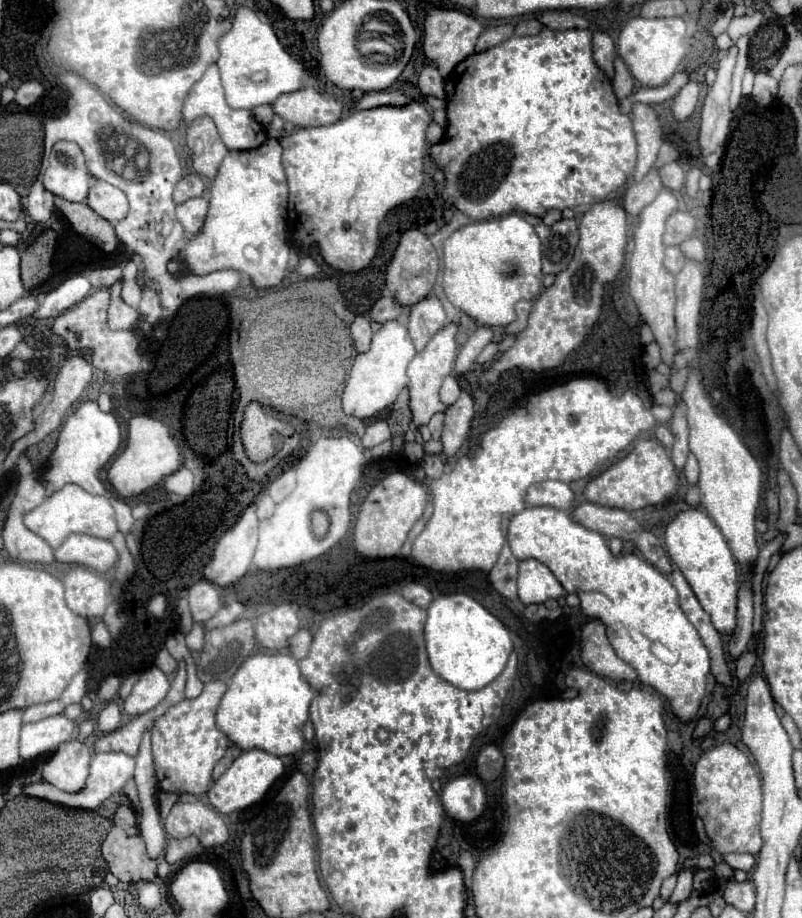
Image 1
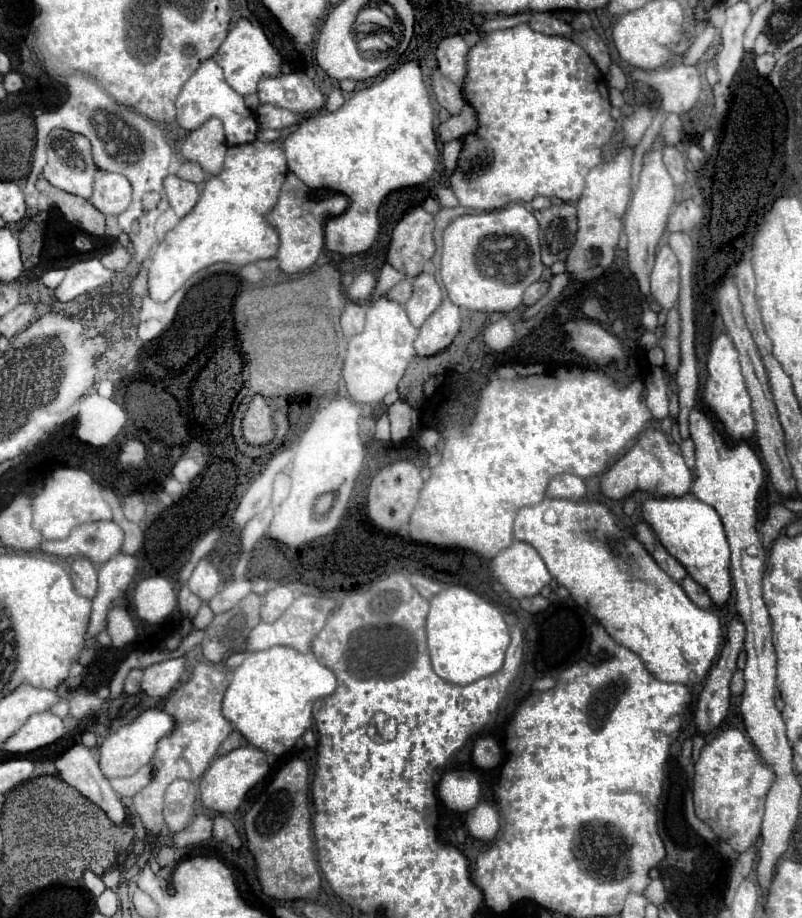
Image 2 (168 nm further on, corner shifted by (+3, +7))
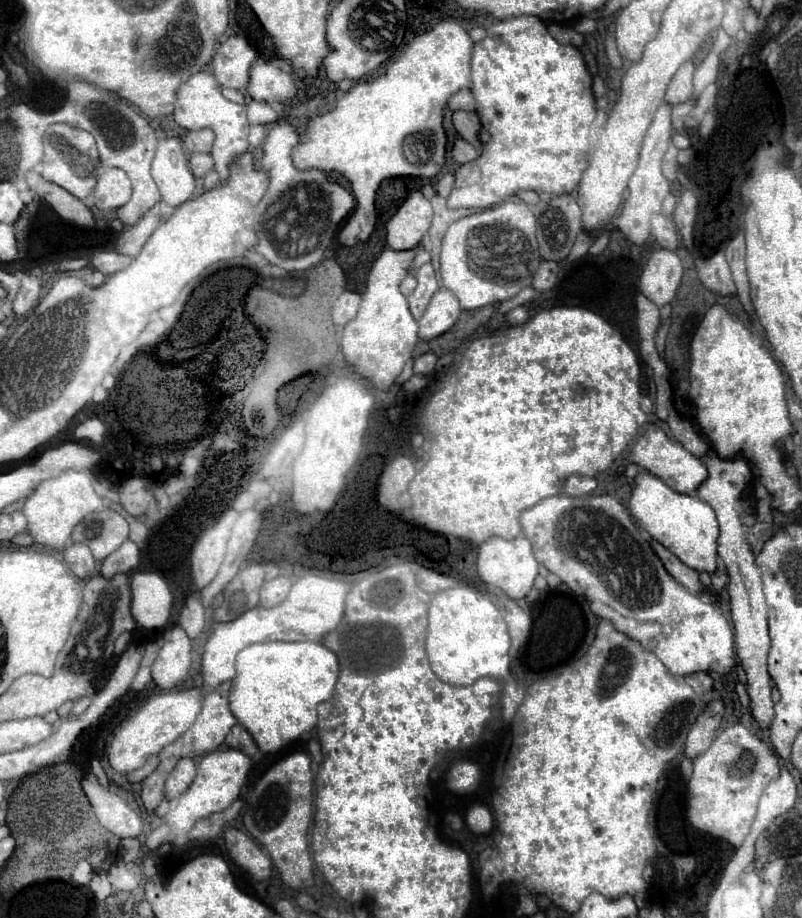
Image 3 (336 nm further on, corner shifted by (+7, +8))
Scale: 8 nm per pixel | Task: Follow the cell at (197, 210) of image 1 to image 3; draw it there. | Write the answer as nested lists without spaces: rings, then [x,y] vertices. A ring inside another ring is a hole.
[[[164,137],[158,141],[152,177],[160,189],[162,201],[170,207],[178,207],[192,197],[196,179],[188,169],[186,151],[178,137]]]

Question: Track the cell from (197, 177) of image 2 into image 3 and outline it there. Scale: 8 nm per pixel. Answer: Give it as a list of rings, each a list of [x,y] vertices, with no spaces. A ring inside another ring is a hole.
[[[192,153],[190,155],[190,169],[194,177],[204,177],[208,171],[214,169],[214,161],[210,153]]]

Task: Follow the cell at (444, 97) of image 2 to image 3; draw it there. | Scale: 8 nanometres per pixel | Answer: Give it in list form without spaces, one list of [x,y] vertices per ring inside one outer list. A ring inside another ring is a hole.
[[[456,111],[452,115],[452,123],[456,127],[456,131],[462,135],[462,139],[466,139],[470,145],[474,145],[478,151],[482,151],[484,143],[480,141],[480,119],[476,113],[468,113],[468,111]]]

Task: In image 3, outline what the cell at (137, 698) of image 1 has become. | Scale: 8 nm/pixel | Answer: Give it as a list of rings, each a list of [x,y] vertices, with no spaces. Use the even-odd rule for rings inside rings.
[[[182,627],[164,631],[164,645],[152,665],[154,683],[160,689],[174,689],[188,677],[192,665],[192,643]]]

